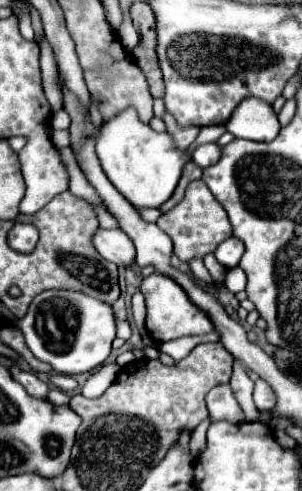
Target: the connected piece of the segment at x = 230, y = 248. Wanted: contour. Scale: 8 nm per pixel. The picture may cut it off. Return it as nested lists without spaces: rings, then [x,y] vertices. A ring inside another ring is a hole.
[[[235,236],[227,238],[225,242],[221,242],[215,250],[215,258],[225,266],[225,268],[235,268],[239,264],[243,256],[243,242]]]

